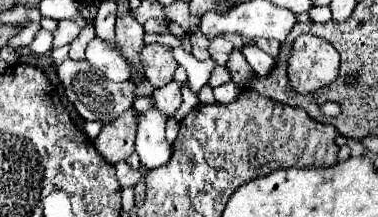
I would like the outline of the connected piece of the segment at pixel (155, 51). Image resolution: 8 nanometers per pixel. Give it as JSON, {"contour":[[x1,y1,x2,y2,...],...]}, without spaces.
{"contour":[[151,44,141,50,141,64,147,80,157,88,163,88,173,80,173,74,177,70,177,62,169,52,169,46]]}

